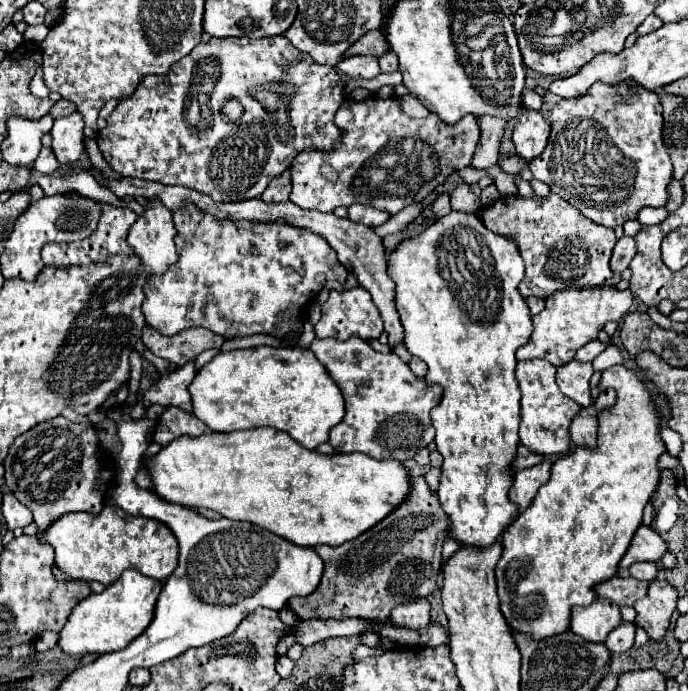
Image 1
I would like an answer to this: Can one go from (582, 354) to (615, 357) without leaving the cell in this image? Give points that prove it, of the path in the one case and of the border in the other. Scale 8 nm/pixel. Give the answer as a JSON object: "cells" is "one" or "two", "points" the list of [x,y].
{"cells":"two","points":[[591,362],[600,353],[606,350],[606,348],[608,348],[608,346],[610,346],[612,343]]}

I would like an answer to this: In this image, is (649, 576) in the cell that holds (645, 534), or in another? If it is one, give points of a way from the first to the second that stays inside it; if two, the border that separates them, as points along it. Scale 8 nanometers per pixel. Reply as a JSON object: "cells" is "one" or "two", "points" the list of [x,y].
{"cells":"two","points":[[619,568],[629,568],[630,566],[632,566],[632,564],[638,562],[655,562],[657,564],[660,564]]}

